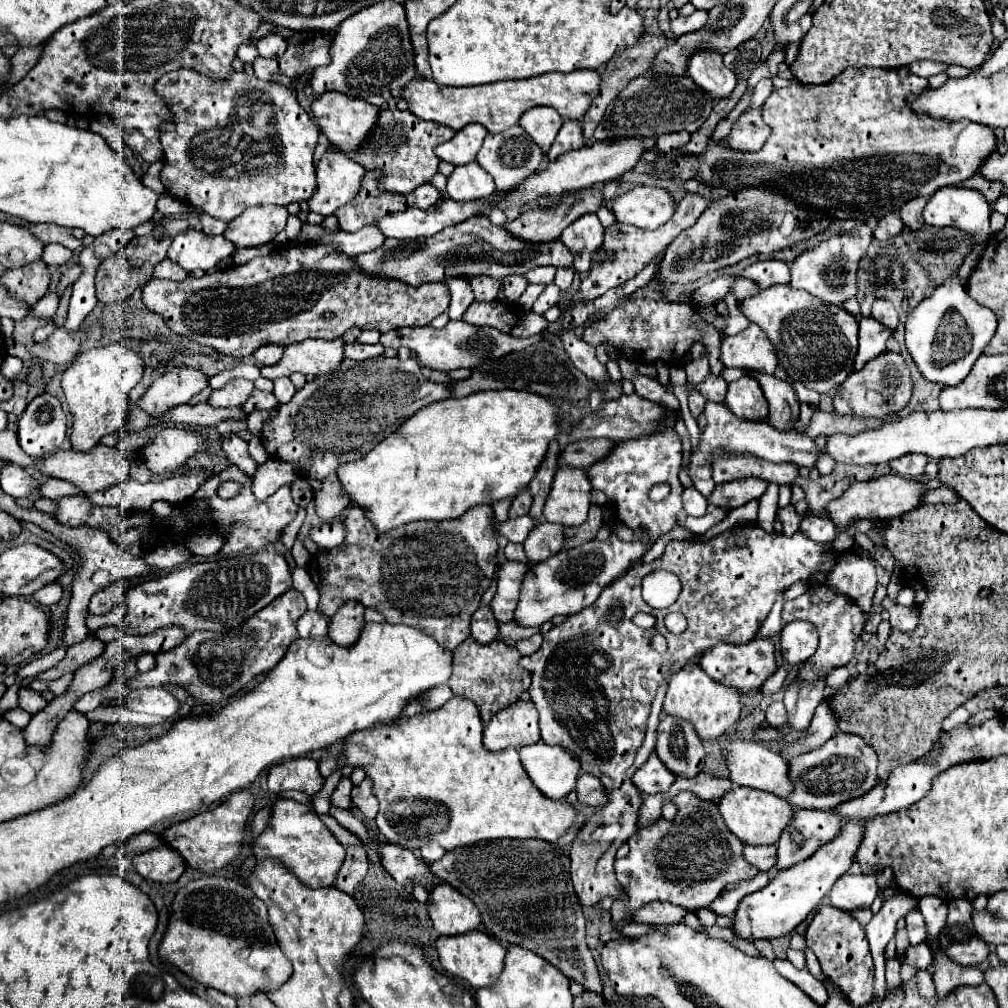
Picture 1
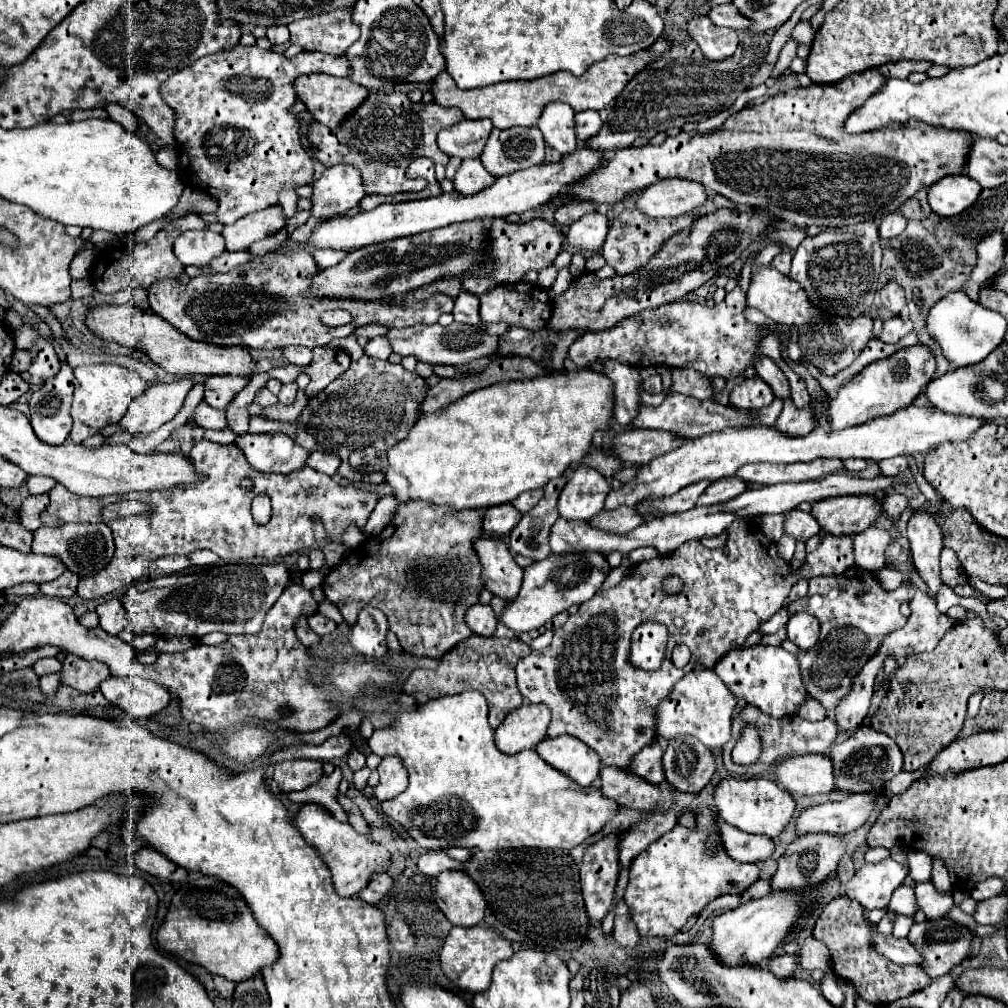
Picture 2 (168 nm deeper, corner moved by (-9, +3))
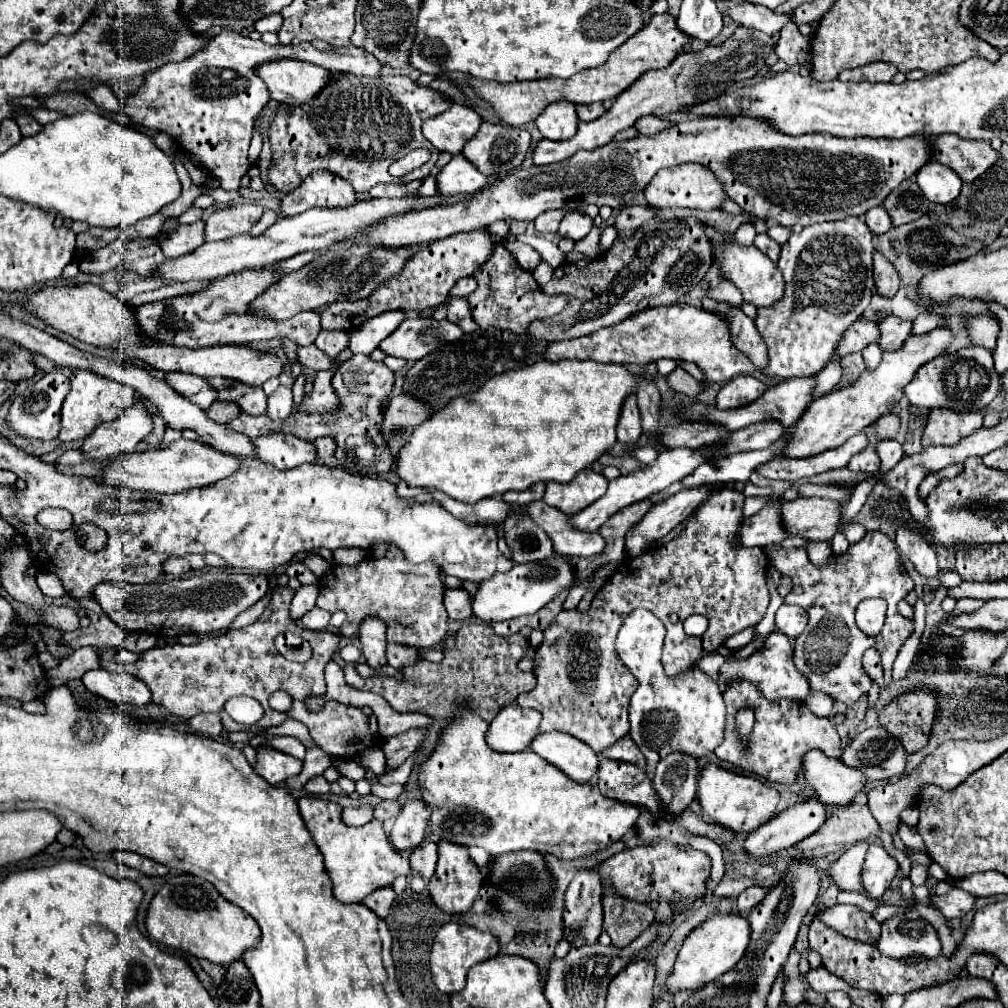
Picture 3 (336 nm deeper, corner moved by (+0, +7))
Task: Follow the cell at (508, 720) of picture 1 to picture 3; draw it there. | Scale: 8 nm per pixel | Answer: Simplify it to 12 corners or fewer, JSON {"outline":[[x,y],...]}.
{"outline":[[508,704],[490,722],[486,744],[522,752],[540,733],[540,712]]}

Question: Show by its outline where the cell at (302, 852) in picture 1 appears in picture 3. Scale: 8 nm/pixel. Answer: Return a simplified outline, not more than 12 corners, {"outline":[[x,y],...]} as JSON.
{"outline":[[338,804],[298,808],[324,856],[334,896],[362,902],[410,874],[382,824],[346,826]]}

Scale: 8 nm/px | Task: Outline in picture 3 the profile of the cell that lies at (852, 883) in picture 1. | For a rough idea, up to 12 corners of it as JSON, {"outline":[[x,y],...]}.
{"outline":[[872,844],[862,868],[864,892],[872,900],[888,890],[896,860]]}

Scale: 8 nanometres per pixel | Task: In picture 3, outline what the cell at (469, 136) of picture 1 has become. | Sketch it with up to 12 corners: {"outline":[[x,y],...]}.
{"outline":[[464,104],[424,122],[440,152],[460,154],[482,118]]}

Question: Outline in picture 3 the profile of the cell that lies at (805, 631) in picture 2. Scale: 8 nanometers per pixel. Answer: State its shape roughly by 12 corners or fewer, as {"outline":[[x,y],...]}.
{"outline":[[782,604],[776,612],[776,628],[796,638],[808,624],[800,606]]}

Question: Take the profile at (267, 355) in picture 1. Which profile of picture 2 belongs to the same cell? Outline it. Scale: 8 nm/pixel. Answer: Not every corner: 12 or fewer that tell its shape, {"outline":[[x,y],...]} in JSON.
{"outline":[[287,346],[283,356],[287,362],[307,366],[313,352],[305,346]]}

